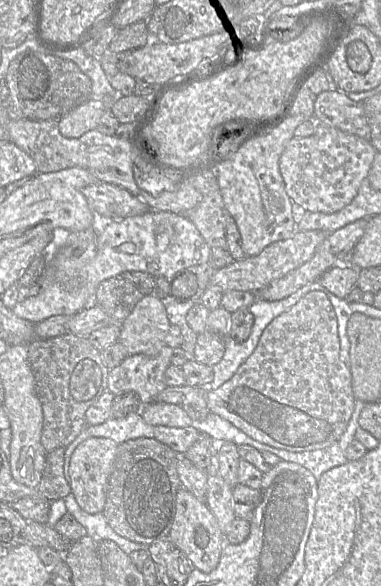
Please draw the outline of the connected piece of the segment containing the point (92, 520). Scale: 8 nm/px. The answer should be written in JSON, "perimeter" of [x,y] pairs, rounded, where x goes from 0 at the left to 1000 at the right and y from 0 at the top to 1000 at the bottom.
{"perimeter":[[[184,840],[168,853],[176,874],[194,881],[194,884],[223,899],[228,913],[249,925],[291,922],[336,947],[349,940],[388,935],[388,932],[378,928],[349,925],[304,911],[286,898],[270,875],[234,877],[215,870],[189,840]]]}

